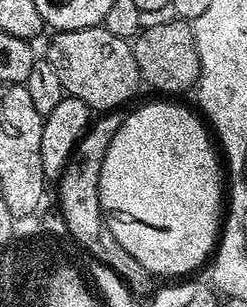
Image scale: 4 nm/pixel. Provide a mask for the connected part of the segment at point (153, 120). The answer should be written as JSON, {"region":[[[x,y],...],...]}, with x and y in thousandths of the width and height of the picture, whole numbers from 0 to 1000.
{"region":[[[700,326],[676,329],[692,332],[603,332],[591,345],[571,345],[559,358],[530,362],[522,375],[510,368],[494,381],[482,430],[466,430],[466,443],[449,456],[449,482],[433,482],[433,508],[417,508],[417,560],[401,573],[401,651],[409,655],[409,694],[425,700],[425,746],[449,756],[474,798],[494,801],[547,847],[563,847],[563,860],[579,860],[579,873],[595,873],[628,899],[652,899],[652,893],[749,893],[733,899],[765,899],[777,896],[765,889],[794,866],[826,860],[830,837],[838,837],[838,853],[887,785],[887,752],[903,736],[903,619],[895,632],[903,541],[887,524],[883,479],[870,472],[834,401],[794,368],[781,375],[757,349],[713,345],[700,336],[713,329]]]}

